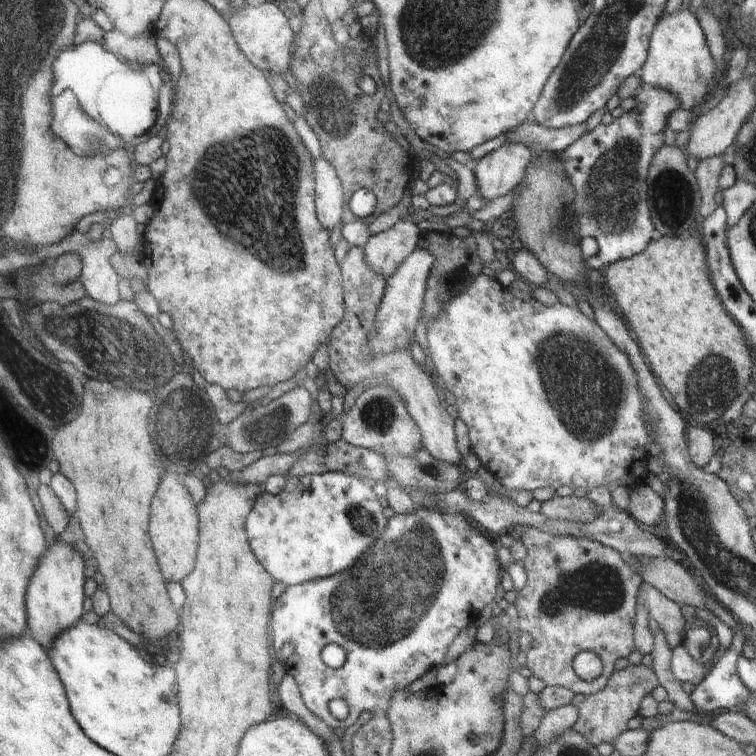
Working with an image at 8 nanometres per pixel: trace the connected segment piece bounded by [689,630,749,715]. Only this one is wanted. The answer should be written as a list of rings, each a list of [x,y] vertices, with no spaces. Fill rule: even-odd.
[[[736,630],[730,647],[719,653],[702,682],[699,682],[695,690],[689,694],[696,713],[711,715],[719,711],[738,711],[741,710],[741,704],[749,699],[749,692],[740,680],[736,669],[736,660],[742,655],[744,640],[746,640],[746,634],[741,630]]]

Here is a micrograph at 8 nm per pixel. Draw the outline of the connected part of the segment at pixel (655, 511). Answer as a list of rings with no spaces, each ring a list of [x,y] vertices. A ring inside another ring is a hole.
[[[638,484],[629,490],[629,497],[630,508],[626,511],[640,525],[648,529],[648,524],[656,524],[658,520],[663,522],[665,502],[651,487]]]

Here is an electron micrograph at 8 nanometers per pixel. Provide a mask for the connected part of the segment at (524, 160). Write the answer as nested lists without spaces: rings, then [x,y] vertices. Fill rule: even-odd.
[[[506,142],[477,162],[474,170],[477,193],[486,202],[510,194],[522,182],[530,162],[530,150],[526,145]]]

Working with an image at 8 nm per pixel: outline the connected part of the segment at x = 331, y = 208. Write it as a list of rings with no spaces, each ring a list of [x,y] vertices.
[[[324,158],[314,160],[315,169],[315,210],[318,212],[319,221],[328,229],[336,228],[343,220],[347,197],[343,193],[342,180],[339,178],[334,166]]]

